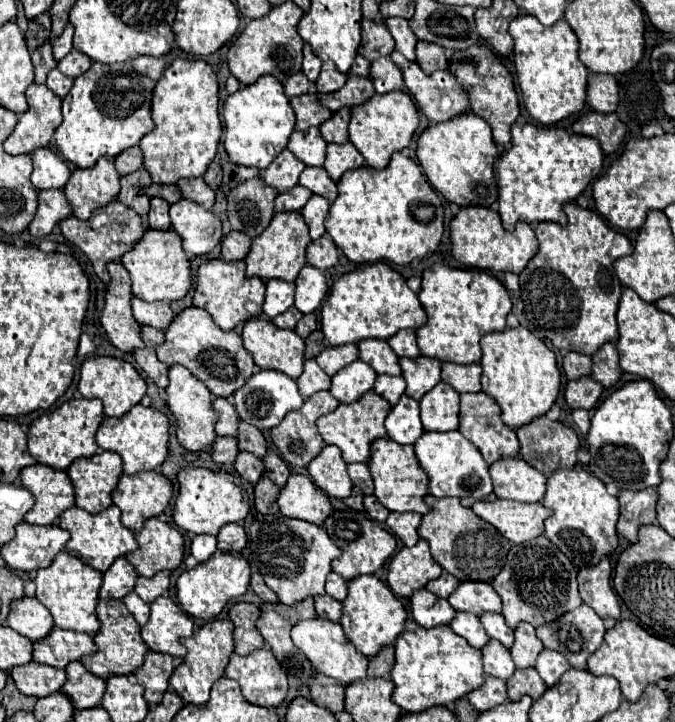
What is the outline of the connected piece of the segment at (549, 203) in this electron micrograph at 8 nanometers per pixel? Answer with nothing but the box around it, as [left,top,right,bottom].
[495,123,603,231]

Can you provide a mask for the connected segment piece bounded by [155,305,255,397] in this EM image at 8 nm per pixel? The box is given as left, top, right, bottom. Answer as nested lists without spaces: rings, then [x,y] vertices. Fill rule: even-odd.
[[[185,307],[177,313],[169,327],[165,329],[165,341],[155,349],[157,359],[167,365],[183,365],[187,367],[199,381],[207,385],[207,389],[217,397],[229,397],[237,387],[255,373],[255,363],[251,353],[243,347],[241,337],[235,331],[219,329],[211,319],[209,313],[201,307]]]

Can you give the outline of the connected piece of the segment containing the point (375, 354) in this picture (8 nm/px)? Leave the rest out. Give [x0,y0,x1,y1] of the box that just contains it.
[359,339,401,375]

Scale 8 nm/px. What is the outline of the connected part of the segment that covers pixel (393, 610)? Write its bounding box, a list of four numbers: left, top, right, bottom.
[339,575,407,657]

